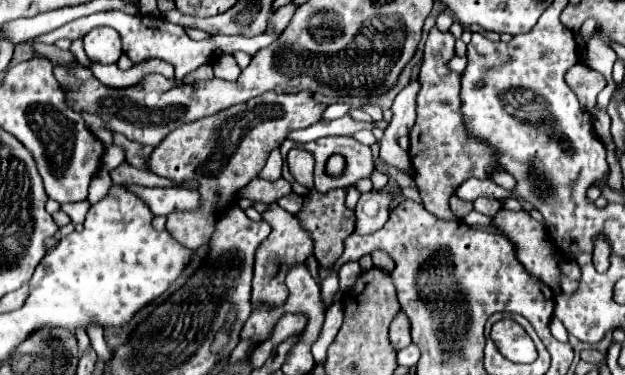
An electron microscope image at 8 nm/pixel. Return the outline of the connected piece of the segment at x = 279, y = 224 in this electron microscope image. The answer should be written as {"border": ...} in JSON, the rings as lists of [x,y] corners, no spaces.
{"border":[[[270,204],[270,210],[266,210],[264,220],[272,226],[272,232],[268,236],[268,242],[264,242],[264,246],[260,246],[260,250],[256,252],[256,266],[254,266],[254,288],[252,288],[252,302],[254,308],[260,302],[272,304],[272,306],[280,306],[280,302],[284,302],[284,298],[288,296],[288,290],[284,286],[284,278],[288,274],[288,270],[296,264],[296,262],[306,262],[308,256],[314,250],[312,238],[310,234],[302,228],[298,216],[282,210],[276,204]]]}

